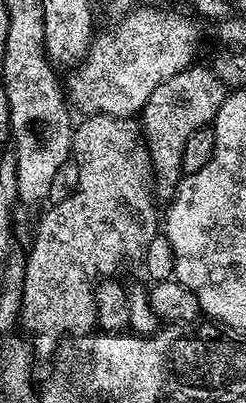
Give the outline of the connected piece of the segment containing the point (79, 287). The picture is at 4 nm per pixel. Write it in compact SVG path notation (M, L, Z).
M104 113L89 114L85 116L73 130L72 161L76 163L76 191L60 201L56 202L48 212L40 219L36 227L36 240L32 243L32 252L28 255L28 265L24 269L24 293L19 298L18 323L25 332L44 333L49 331L52 335L60 335L63 331L74 331L70 333L87 333L90 329L91 307L92 307L92 280L94 279L94 263L104 263L106 253L108 255L124 255L129 258L139 256L148 250L150 241L158 233L158 215L156 219L157 196L154 194L154 178L151 157L148 153L148 146L144 140L144 133L141 131L141 124L135 118L120 118L118 116L106 115Z

